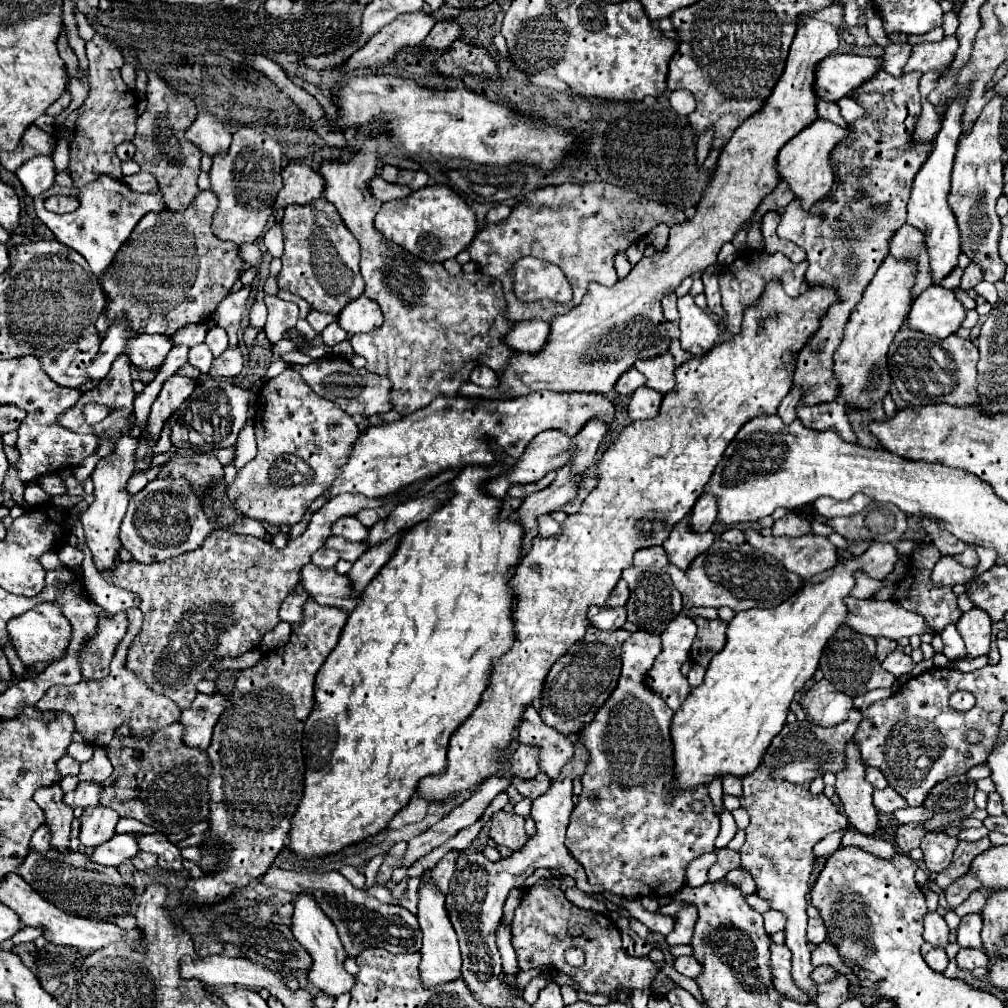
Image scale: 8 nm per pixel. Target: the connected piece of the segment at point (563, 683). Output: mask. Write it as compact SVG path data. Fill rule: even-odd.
M590 628L580 642L572 644L568 652L552 664L540 696L540 716L544 724L556 728L564 736L572 736L578 734L584 724L594 720L596 712L614 692L620 678L620 634L622 630L604 632L598 628Z

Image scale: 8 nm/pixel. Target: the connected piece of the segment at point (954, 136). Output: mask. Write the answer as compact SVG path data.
M956 100L950 104L942 130L938 132L936 140L934 140L934 148L928 156L928 160L924 162L924 166L920 168L920 172L914 178L914 188L912 188L912 196L908 200L908 218L906 224L918 228L924 234L924 242L928 248L928 256L930 256L930 270L932 270L932 284L940 284L940 280L944 280L958 264L958 256L960 256L960 234L958 234L958 224L954 220L954 214L950 212L948 206L948 192L950 192L950 172L952 172L952 162L954 162L954 154L956 154L956 146L958 146L958 138L962 134L962 106L964 100Z

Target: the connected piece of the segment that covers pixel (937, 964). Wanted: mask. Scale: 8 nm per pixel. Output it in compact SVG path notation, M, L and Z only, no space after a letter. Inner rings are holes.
M928 942L922 944L922 958L936 972L944 972L946 966L948 966L948 954L946 954L946 950L940 948L940 946L932 946Z

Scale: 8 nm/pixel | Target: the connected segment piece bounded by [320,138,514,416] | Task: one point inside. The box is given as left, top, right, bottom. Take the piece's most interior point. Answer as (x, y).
(437, 328)

